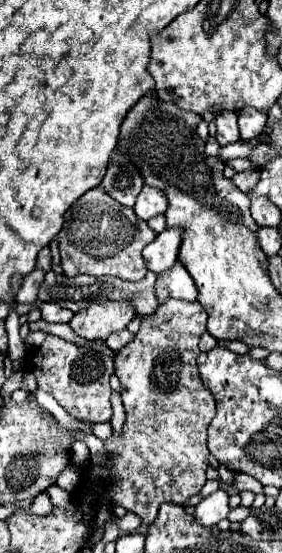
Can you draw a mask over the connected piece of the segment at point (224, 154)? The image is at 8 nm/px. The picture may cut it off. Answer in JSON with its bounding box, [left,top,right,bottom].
[218,140,254,162]

